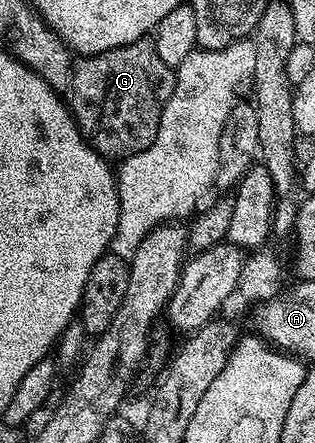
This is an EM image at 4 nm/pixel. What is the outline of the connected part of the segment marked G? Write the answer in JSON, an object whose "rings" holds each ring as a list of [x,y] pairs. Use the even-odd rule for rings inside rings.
{"rings":[[[153,38],[138,39],[99,55],[84,55],[73,64],[68,106],[83,139],[107,161],[121,161],[148,149],[156,141],[162,110],[172,97],[175,72],[156,53]]]}

